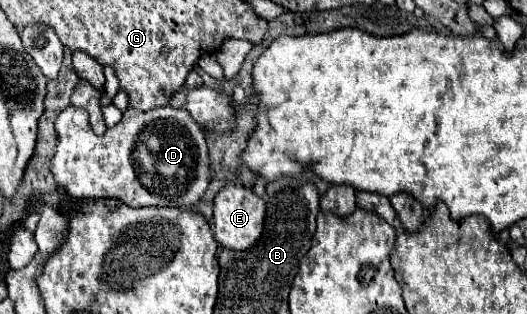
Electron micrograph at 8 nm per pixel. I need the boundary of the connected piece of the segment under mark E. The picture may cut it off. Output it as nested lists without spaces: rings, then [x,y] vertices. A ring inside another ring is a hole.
[[[226,185],[214,197],[214,237],[222,247],[232,251],[246,251],[254,247],[258,235],[262,235],[266,219],[266,203],[252,193],[252,189],[244,185]]]

